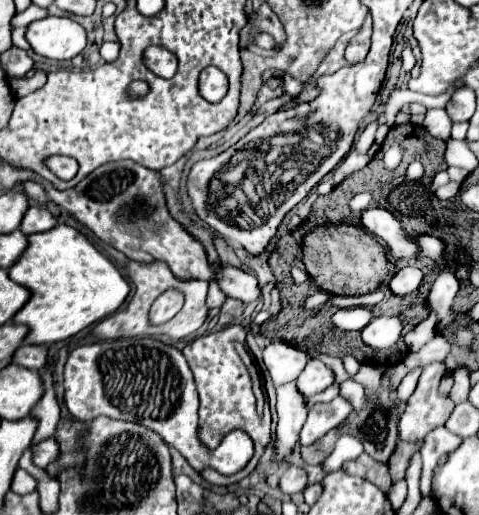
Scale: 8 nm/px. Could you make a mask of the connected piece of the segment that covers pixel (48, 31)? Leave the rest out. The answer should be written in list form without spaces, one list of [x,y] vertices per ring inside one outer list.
[[[47,16],[31,22],[25,38],[39,56],[49,60],[71,60],[87,44],[85,30],[75,20],[59,16]]]

